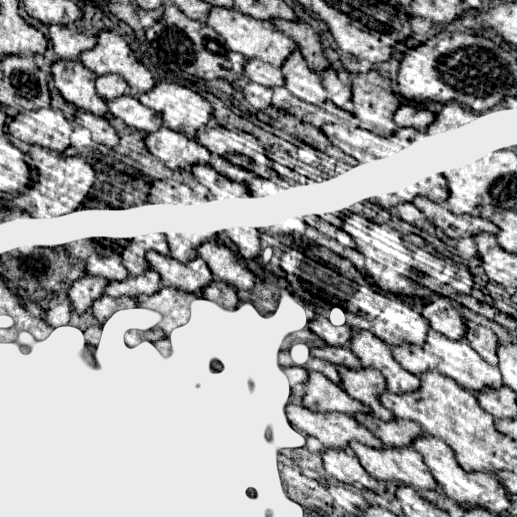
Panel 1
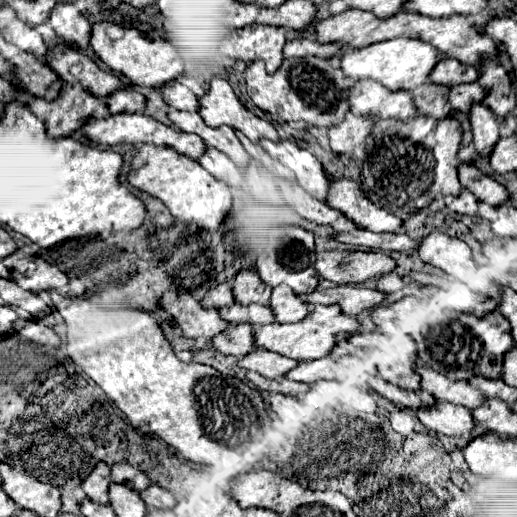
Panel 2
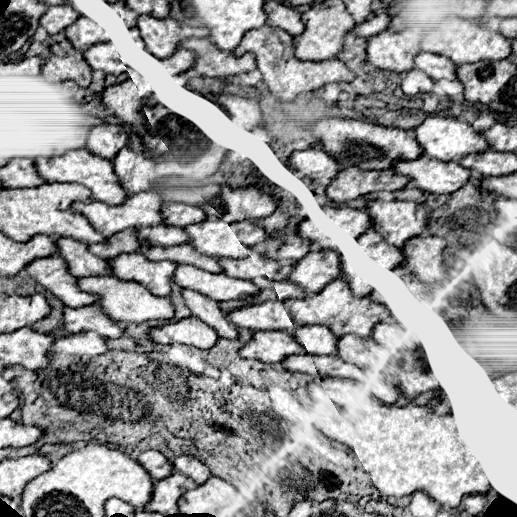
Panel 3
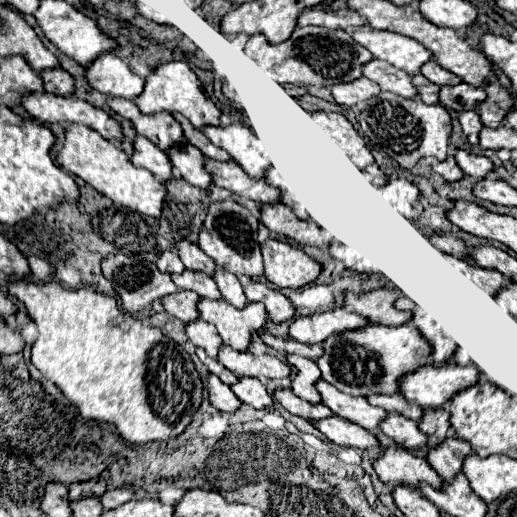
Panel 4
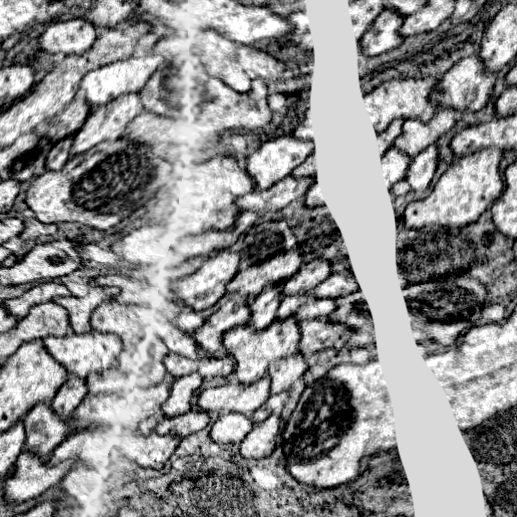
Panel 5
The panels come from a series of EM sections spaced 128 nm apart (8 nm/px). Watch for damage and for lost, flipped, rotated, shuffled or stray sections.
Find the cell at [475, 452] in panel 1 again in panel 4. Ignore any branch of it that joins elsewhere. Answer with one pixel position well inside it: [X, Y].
[496, 426]

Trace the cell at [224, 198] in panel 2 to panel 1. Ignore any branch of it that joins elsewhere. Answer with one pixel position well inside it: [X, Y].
[64, 182]

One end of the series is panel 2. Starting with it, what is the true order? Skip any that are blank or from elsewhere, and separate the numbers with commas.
2, 4, 5, 3, 1

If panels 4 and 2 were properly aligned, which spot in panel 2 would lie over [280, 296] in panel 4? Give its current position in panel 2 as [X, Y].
[340, 289]

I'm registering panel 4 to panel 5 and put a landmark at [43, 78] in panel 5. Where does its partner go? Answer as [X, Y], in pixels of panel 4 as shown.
[485, 54]

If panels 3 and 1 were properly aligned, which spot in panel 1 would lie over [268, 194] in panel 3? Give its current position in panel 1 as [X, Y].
[316, 276]

